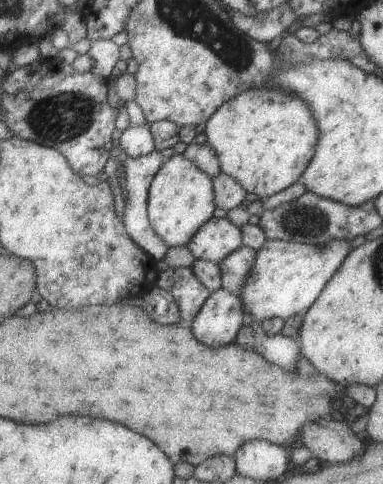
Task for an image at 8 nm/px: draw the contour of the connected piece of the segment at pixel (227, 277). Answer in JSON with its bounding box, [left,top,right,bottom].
[218,245,256,295]

